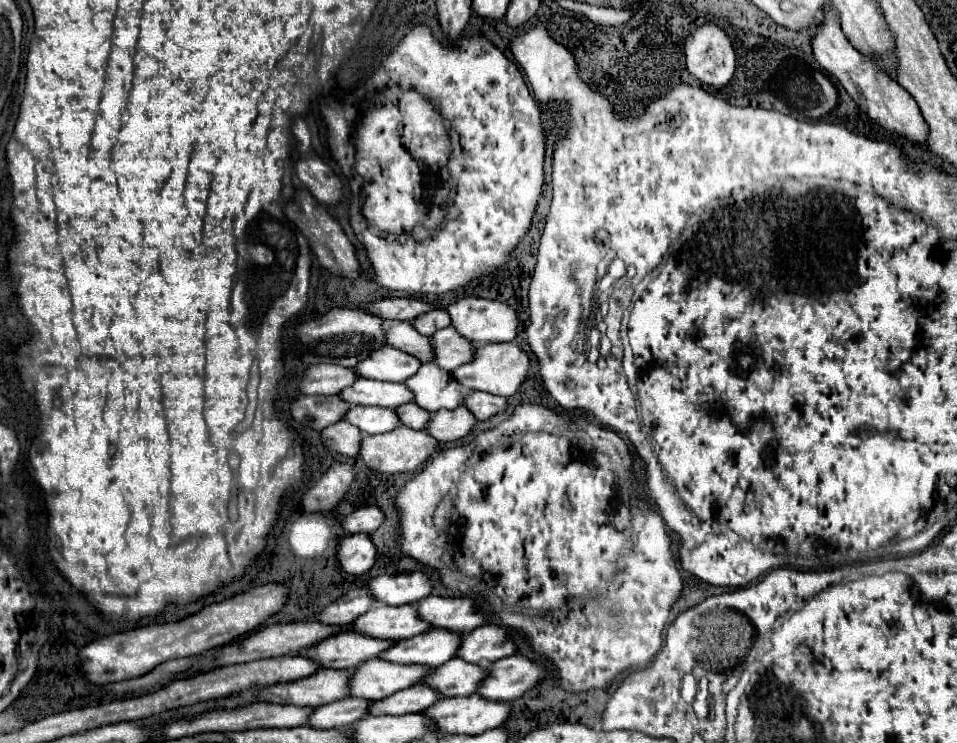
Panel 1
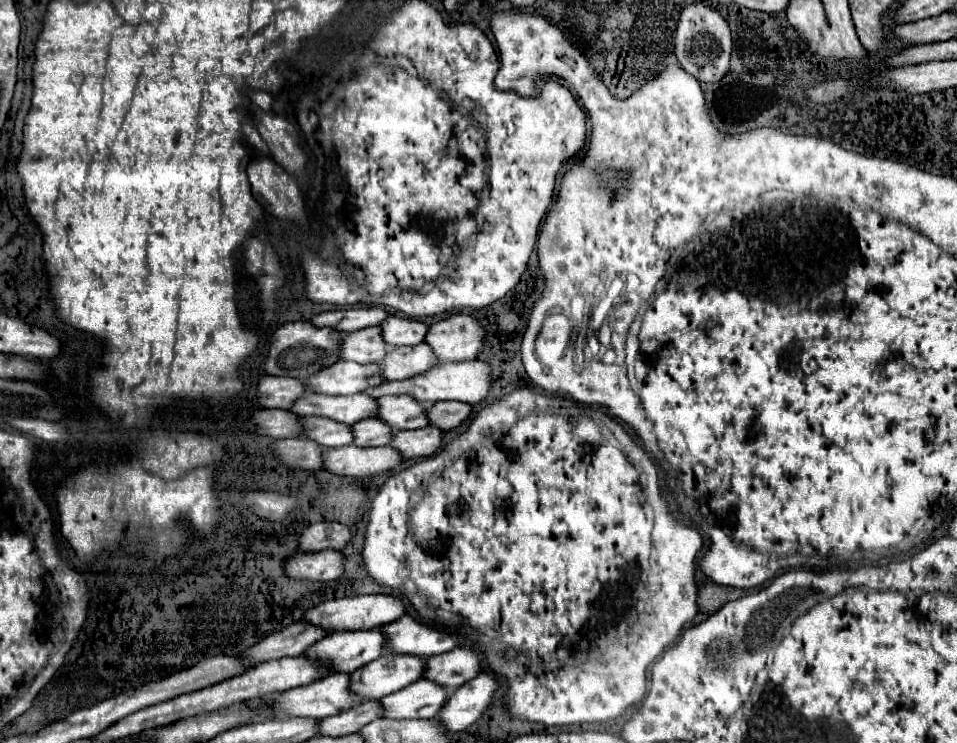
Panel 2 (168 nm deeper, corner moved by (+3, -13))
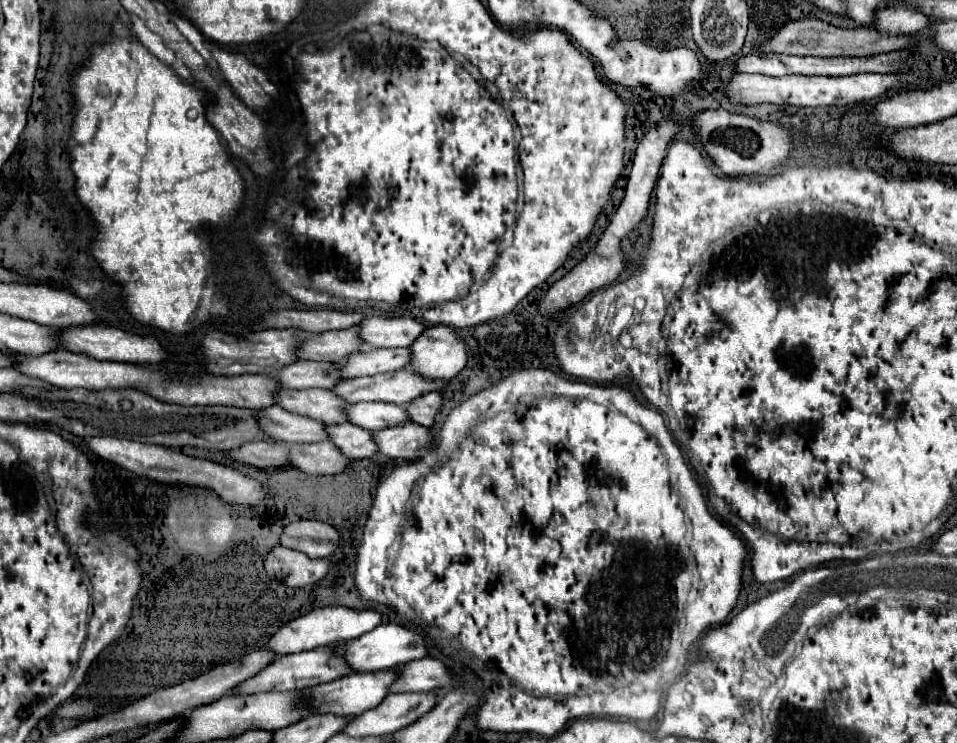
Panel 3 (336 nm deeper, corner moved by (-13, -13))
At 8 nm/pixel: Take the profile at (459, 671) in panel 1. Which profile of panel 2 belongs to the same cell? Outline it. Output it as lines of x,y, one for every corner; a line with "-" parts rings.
414,681
412,685
380,699
382,717
386,719
432,719
440,711
440,703
444,703
446,689
440,689
440,685
432,685
432,681

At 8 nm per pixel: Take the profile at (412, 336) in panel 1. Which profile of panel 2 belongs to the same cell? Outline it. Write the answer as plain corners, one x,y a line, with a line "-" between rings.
364,327
354,333
346,333
340,343
340,359
354,363
378,363
388,353
388,345
380,341
378,327

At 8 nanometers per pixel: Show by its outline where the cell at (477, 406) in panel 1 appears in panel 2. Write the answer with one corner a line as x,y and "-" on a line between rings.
436,401
432,407
426,409
426,417
430,425
436,425
442,431
462,425
470,417
470,413
472,407
460,401

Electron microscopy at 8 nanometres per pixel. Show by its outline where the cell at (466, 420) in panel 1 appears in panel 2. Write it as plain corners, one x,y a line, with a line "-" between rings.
428,425
414,431
394,431
390,447
400,453
402,459
422,459
436,453
442,445
440,429

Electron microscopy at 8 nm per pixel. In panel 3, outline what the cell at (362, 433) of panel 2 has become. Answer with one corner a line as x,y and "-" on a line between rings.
342,423
342,425
328,425
326,431
330,435
330,441
352,459
366,459
366,457
374,457
376,453
380,453
368,429

